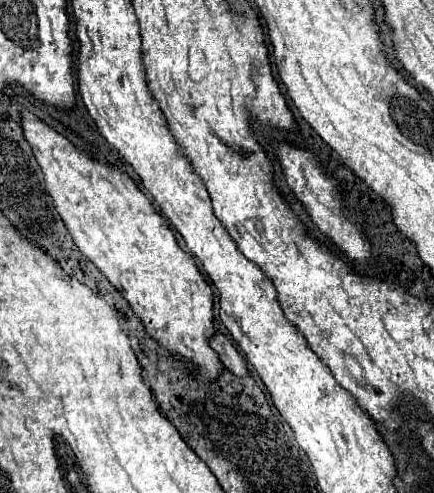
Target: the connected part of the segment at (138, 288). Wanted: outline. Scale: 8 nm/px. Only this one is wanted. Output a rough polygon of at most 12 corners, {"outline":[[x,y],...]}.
{"outline":[[26,109],[76,247],[214,379],[212,289],[128,173]]}

